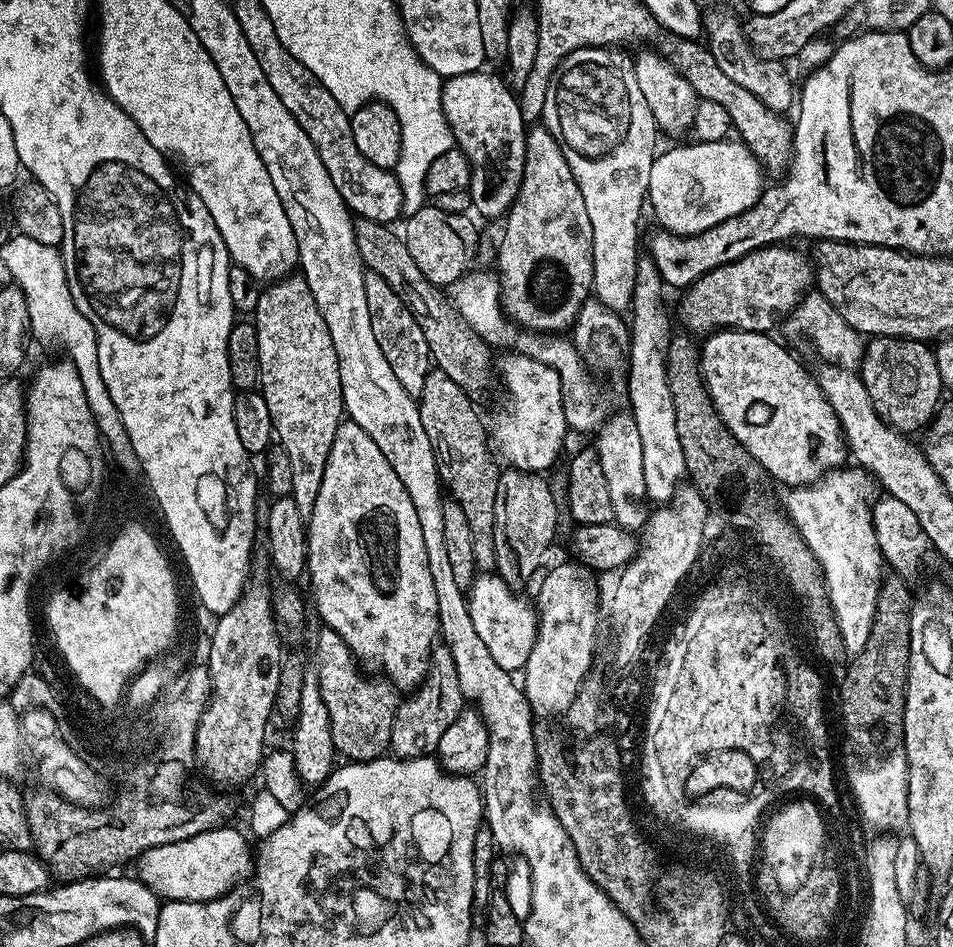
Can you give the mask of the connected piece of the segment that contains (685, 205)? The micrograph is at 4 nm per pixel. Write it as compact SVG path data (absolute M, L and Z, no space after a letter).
M736 138L691 142L653 159L647 203L661 229L693 236L755 206L765 187L765 173L754 154Z

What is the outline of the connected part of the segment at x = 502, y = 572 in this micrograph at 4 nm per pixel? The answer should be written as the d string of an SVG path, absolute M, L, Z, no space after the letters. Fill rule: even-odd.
M503 469L494 506L495 573L510 586L532 577L541 564L558 526L556 498L541 473Z

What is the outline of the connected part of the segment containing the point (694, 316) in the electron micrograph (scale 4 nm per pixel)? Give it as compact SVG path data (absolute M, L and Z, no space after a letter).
M784 244L768 245L755 248L750 254L738 258L734 262L726 262L726 266L718 266L710 270L710 274L702 274L693 284L683 289L680 300L680 320L692 332L711 334L717 330L735 330L738 332L769 333L780 315L791 313L811 289L814 282L814 268L809 257Z

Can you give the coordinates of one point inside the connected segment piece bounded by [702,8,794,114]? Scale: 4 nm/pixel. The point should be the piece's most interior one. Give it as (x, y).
(767, 79)

